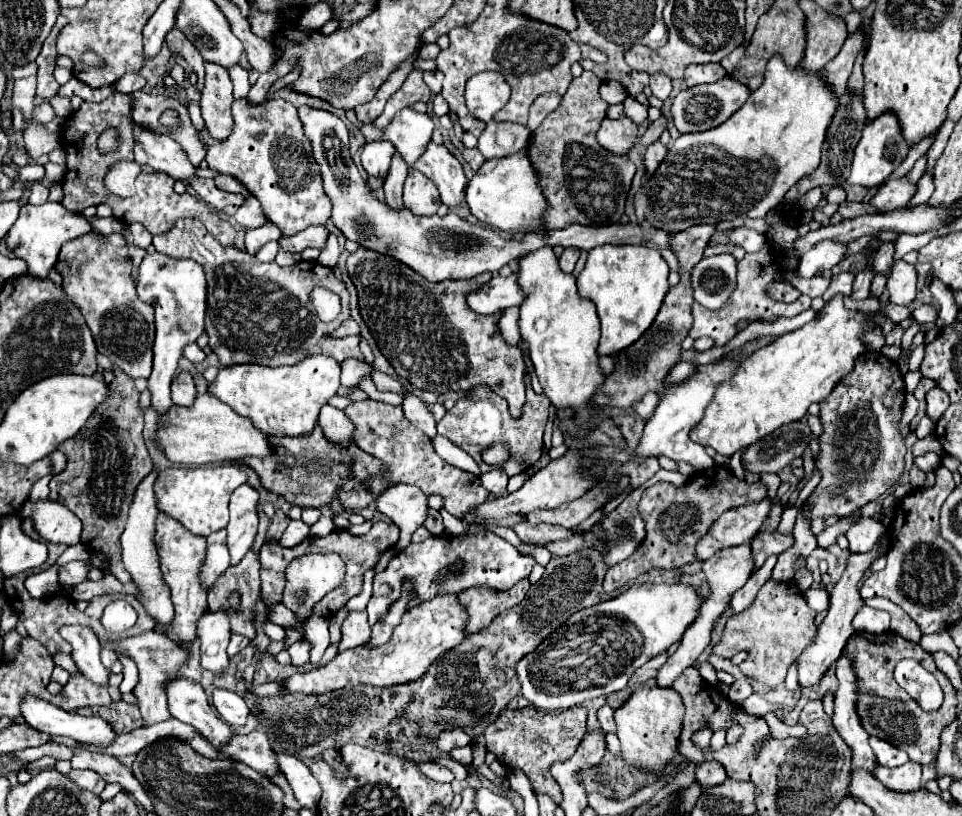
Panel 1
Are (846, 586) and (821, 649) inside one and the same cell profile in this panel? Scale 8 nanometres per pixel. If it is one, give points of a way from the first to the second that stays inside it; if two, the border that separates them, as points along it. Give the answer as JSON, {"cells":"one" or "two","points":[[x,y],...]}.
{"cells":"one","points":[[831,620]]}

